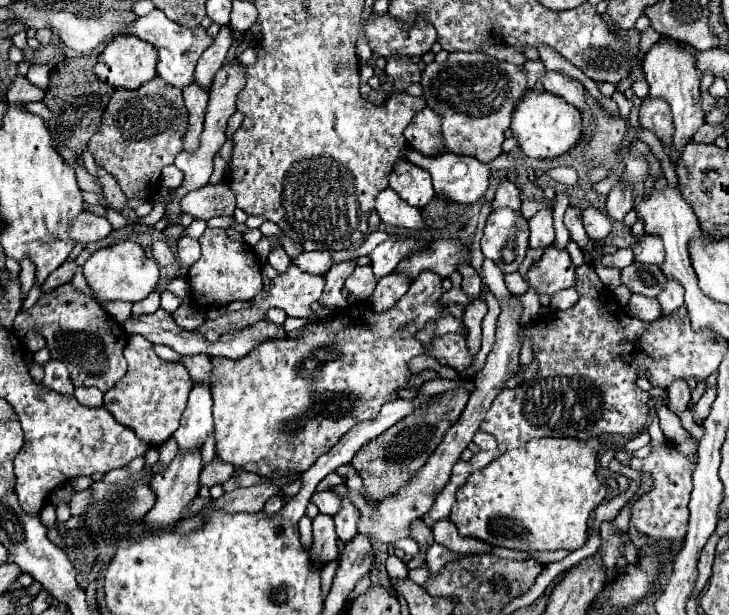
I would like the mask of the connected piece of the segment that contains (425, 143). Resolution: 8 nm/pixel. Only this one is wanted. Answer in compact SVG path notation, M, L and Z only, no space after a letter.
M426 106L420 112L416 112L412 122L404 130L404 138L412 150L424 156L438 156L444 150L440 126L442 126L440 116Z

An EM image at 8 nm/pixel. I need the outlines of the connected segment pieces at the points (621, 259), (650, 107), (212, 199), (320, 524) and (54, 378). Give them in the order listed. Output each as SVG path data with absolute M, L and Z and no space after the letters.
M622 248L622 250L618 250L618 252L614 252L614 254L606 254L606 256L602 256L602 264L604 266L612 266L612 268L626 268L626 266L630 266L634 262L634 256L632 256L632 250L630 248Z
M644 98L642 108L640 108L640 124L648 130L652 130L656 134L656 138L662 142L664 148L668 148L672 142L672 114L670 108L664 100L652 100L652 98Z
M206 184L180 198L180 210L196 220L210 220L214 216L232 216L236 208L234 194L228 184Z
M318 514L312 520L312 532L314 532L314 544L310 548L310 554L316 562L322 560L336 560L338 558L338 546L336 546L336 530L334 530L334 520L332 516Z
M50 360L46 366L44 366L44 386L60 392L60 394L66 394L66 396L72 396L74 394L74 384L68 376L68 370L66 370L66 364L62 364L60 360Z

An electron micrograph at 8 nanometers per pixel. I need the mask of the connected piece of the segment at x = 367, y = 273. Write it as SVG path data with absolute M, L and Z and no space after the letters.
M356 266L354 272L344 282L344 288L348 290L348 294L354 294L362 300L370 298L374 286L376 286L376 278L374 278L370 266Z

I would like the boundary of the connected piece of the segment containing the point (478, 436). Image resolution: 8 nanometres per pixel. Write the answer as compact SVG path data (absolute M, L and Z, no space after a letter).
M476 432L474 434L474 444L480 450L496 450L496 440L492 440L492 436L484 434L484 432Z

